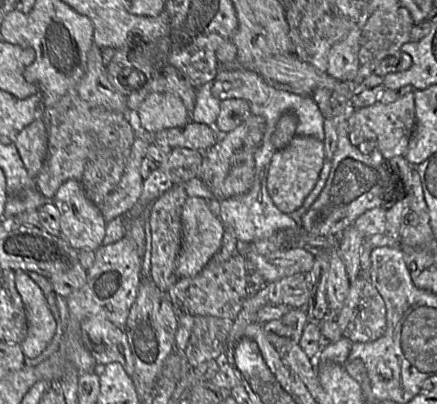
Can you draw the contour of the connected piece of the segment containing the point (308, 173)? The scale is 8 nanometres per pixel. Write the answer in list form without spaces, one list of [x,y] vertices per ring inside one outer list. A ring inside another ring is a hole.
[[[296,135],[282,149],[277,149],[267,172],[267,189],[274,204],[283,212],[308,208],[308,196],[314,190],[326,160],[324,141]]]

